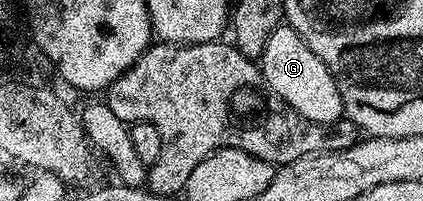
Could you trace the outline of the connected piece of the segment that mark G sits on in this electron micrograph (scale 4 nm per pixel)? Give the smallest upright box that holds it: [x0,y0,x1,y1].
[258,24,344,125]

